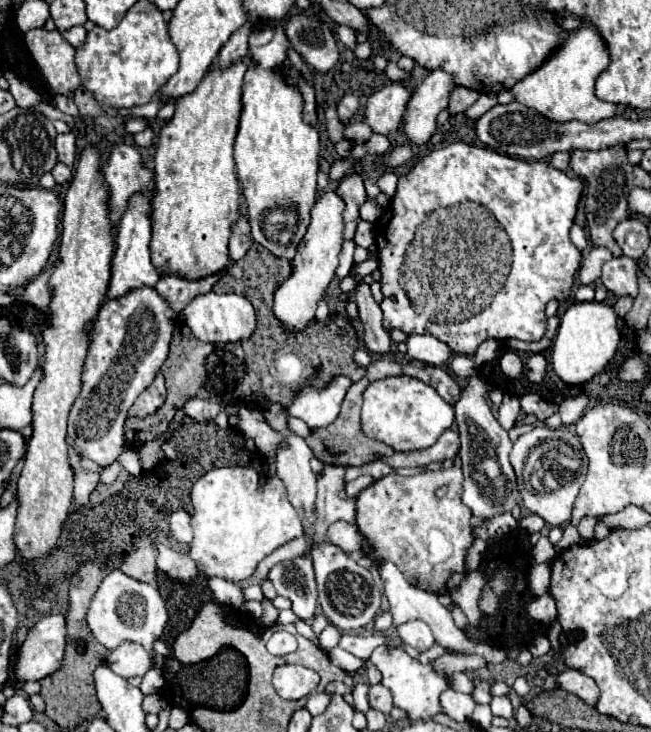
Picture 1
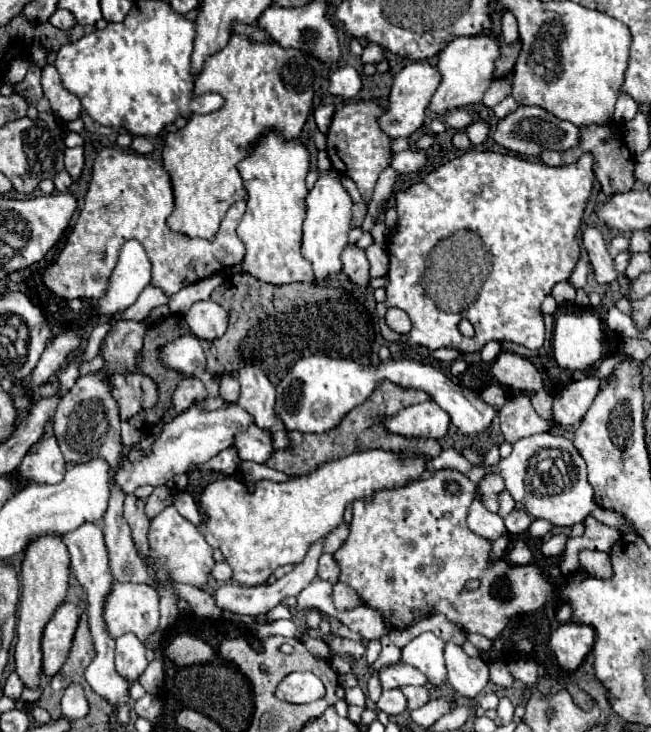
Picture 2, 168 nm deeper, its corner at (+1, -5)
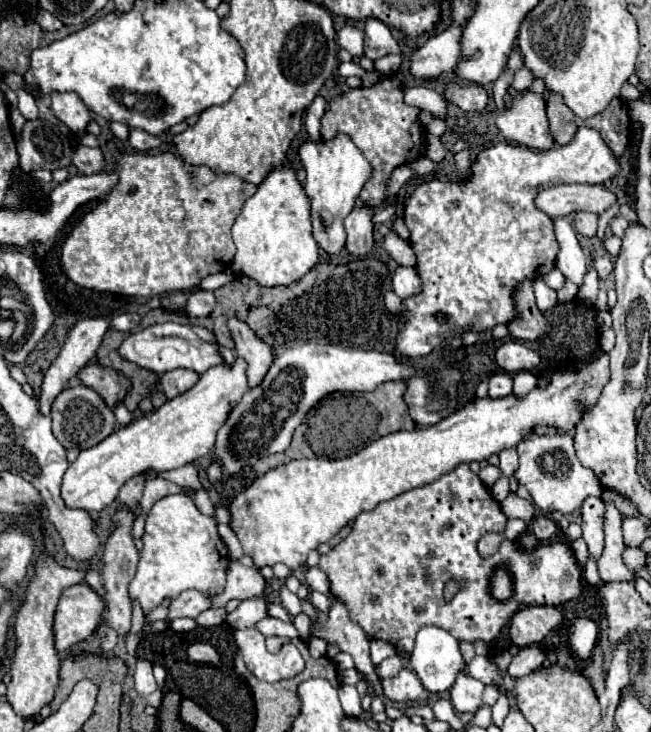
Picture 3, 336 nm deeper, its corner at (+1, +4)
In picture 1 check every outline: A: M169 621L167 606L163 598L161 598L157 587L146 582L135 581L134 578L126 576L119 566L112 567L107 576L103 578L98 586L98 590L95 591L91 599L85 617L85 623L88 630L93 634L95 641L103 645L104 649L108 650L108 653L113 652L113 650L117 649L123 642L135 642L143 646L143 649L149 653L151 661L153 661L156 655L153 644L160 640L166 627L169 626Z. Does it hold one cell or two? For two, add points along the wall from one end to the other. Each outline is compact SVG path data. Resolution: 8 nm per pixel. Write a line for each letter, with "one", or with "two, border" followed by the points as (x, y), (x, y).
A: one

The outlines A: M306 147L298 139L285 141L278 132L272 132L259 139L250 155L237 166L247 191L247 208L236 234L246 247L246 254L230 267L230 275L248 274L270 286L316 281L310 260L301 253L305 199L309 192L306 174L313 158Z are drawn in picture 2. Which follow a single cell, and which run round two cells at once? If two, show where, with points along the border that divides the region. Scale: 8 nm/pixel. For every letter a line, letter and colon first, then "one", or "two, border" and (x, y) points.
A: one

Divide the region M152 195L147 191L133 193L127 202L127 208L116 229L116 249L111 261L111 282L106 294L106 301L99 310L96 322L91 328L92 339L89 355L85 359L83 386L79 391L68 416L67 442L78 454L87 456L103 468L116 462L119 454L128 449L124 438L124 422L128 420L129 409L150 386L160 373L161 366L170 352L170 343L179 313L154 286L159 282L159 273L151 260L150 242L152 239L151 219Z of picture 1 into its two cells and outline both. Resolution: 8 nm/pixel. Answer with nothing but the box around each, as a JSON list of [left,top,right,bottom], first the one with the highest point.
[[106,191,159,299],[67,286,179,469]]

